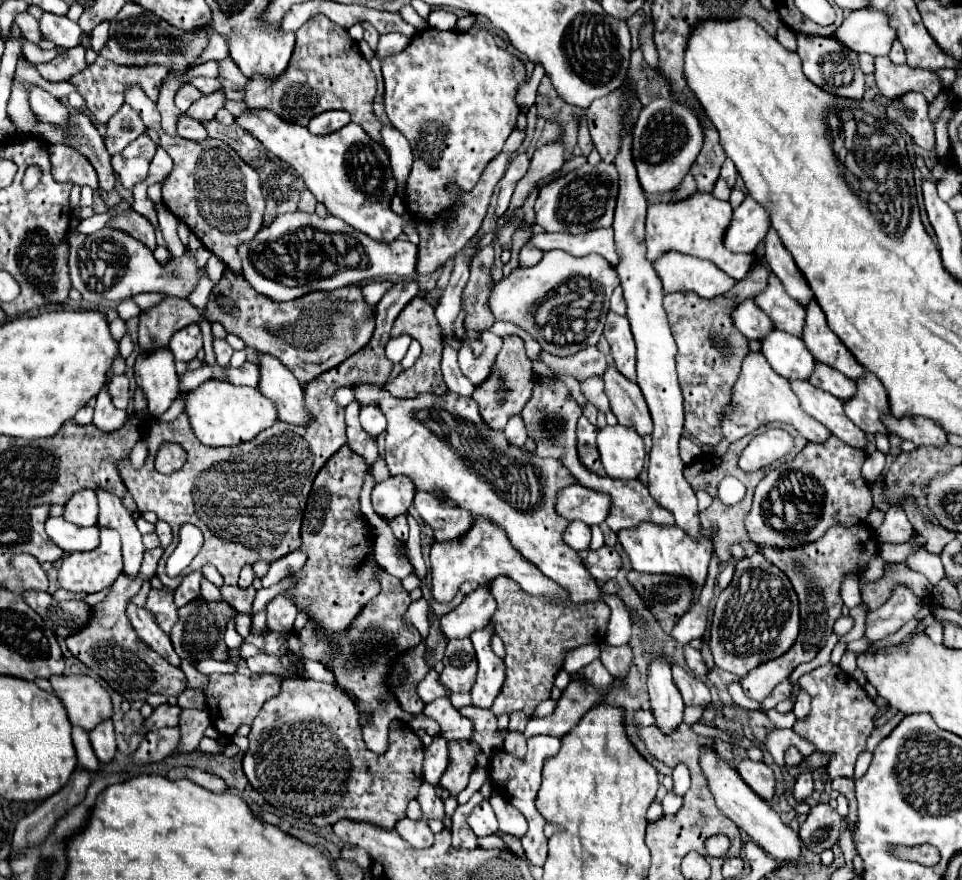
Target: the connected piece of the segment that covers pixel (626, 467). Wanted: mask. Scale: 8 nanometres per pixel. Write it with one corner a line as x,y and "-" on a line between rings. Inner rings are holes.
621,424
601,428
597,436
597,448
607,476
631,480
641,474
647,452
643,446
643,438
635,428

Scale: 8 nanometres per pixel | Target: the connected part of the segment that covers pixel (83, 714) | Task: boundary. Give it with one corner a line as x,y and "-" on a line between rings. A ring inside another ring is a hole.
51,676
49,682
65,704
73,726
91,732
97,722
111,716
109,694
91,676

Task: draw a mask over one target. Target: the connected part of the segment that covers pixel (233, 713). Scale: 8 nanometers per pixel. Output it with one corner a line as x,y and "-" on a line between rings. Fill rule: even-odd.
235,672
235,674
211,674
209,684
203,688
203,694
207,700
207,708
209,708
213,726
221,734
231,736
241,724
251,724
257,718
261,706
269,698
279,694
279,688
281,688
281,684
277,682
275,674
265,674
261,680
253,680
253,678
247,678
247,676

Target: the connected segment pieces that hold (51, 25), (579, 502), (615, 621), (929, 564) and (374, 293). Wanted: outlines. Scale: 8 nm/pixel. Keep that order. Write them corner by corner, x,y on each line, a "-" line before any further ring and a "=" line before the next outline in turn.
45,12
39,26
41,26
41,32
47,40
53,40
57,46
61,46
65,50
81,44
83,30
77,22
69,20
67,16
57,16
57,14
=
579,484
565,486
557,492
555,510
567,520
581,520
589,526
601,524
609,514
611,498
607,494
583,488
=
597,582
597,586
599,586
599,592
601,592
601,600
607,602
607,606
611,608
607,642
613,644
613,646
627,644
629,638
631,638
631,616
629,616
629,610
627,610
625,602
617,594
605,592
599,582
=
915,544
913,546
913,554
905,560
905,566
913,572
919,572
919,574
925,574
929,582
937,584
943,576
943,564
941,564
941,558
929,554
923,546
=
383,280
383,282
369,282
363,286
363,296
365,296
365,302
369,302
371,306
375,306
381,296
385,294
385,290
389,290
393,286
393,282
389,280

